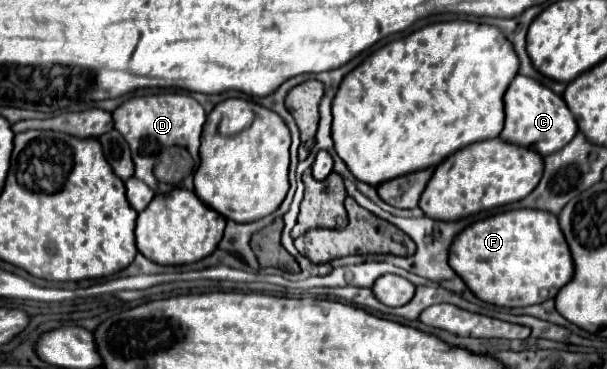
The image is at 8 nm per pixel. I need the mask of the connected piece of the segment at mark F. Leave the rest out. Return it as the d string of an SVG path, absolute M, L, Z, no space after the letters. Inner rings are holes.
M511 210L467 226L449 248L455 274L483 302L507 308L541 304L571 280L573 260L557 216L543 210Z

